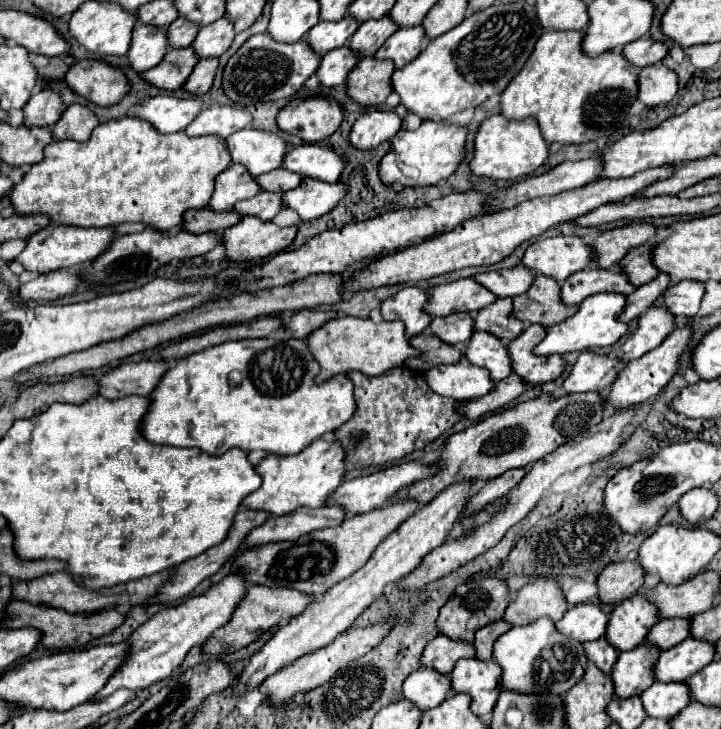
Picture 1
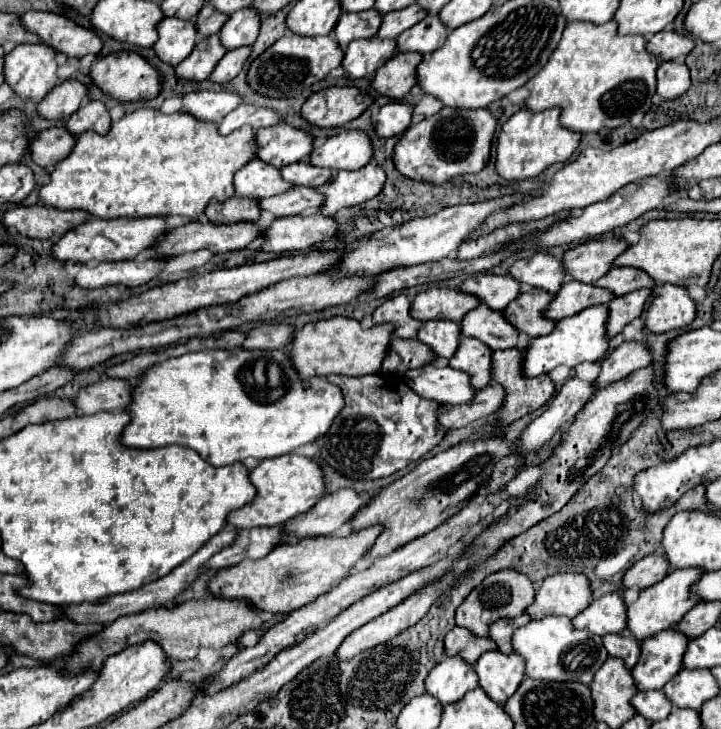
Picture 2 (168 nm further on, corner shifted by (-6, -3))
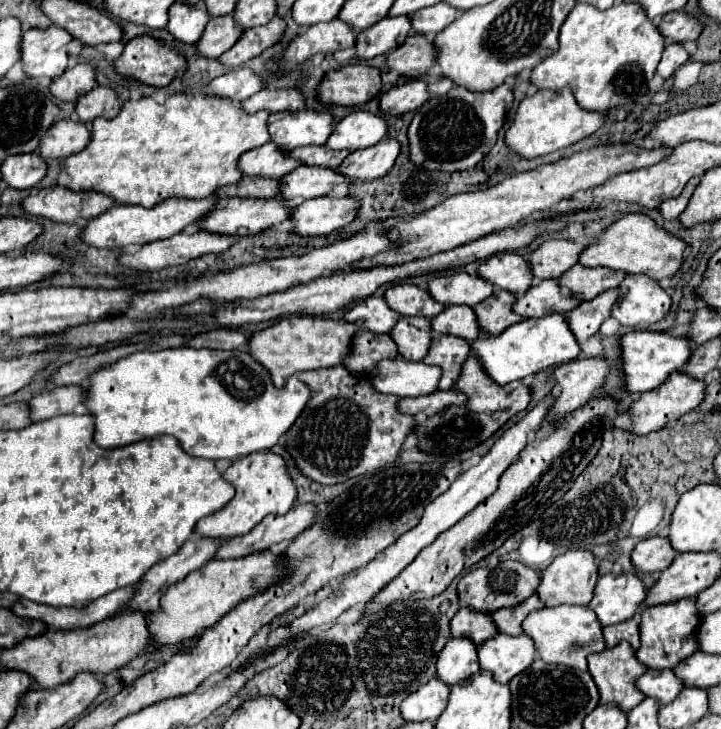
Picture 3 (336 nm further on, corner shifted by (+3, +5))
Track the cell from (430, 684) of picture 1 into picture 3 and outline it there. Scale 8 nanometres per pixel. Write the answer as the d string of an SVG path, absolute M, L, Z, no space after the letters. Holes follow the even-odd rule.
M451 638L437 654L435 676L449 688L467 680L479 670L477 646L467 638Z

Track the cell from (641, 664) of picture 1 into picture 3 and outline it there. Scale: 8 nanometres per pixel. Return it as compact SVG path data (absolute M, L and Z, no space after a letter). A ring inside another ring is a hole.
M685 598L677 600L671 604L655 606L655 608L645 608L641 614L641 646L635 652L637 660L647 668L647 670L665 670L665 668L675 668L681 660L691 656L697 650L697 644L693 640L695 630L699 626L701 618L695 608L695 598Z

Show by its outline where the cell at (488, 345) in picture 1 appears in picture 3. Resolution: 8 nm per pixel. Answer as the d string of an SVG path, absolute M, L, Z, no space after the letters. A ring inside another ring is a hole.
M437 336L433 340L431 350L423 362L443 368L439 390L455 386L455 382L461 378L461 368L463 368L463 362L467 360L469 352L471 352L471 344L463 338Z

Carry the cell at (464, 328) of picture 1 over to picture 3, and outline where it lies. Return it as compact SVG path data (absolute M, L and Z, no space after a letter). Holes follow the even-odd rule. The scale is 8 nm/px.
M401 316L391 336L393 340L397 340L399 354L405 360L423 360L433 342L431 320L425 316Z

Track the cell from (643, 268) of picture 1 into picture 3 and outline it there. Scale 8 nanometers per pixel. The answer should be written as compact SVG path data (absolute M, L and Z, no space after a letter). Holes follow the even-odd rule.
M575 264L559 278L559 284L561 284L561 288L579 296L581 300L591 300L605 290L617 288L625 276L627 276L627 272L611 270L605 266L589 268L583 264Z

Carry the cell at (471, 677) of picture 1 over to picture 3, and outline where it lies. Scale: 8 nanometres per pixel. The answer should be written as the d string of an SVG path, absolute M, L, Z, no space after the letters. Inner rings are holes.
M493 636L477 648L479 666L493 674L493 680L507 684L535 660L535 648L529 636Z

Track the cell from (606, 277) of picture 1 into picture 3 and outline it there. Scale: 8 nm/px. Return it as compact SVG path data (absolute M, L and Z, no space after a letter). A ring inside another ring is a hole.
M539 280L529 288L529 292L525 292L525 296L517 298L513 312L525 318L539 318L549 312L569 312L581 302L583 300L573 294L563 294L557 280Z

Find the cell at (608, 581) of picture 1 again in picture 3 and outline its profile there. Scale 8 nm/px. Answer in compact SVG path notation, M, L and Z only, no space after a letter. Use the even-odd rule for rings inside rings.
M659 536L641 540L631 554L631 562L633 562L635 570L649 572L649 574L665 570L673 562L673 558L675 558L675 552L673 552L669 540L659 538Z

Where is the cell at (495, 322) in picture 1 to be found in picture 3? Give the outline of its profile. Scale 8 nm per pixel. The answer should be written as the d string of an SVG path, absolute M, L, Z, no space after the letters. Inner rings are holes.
M447 306L439 316L431 320L431 326L435 334L453 334L469 342L481 336L477 316L469 306Z

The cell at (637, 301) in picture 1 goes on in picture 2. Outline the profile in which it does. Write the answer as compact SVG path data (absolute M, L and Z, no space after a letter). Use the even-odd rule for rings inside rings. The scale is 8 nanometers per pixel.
M636 290L626 296L610 300L610 320L606 320L606 336L616 336L620 330L642 314L642 308L650 296L650 290Z

